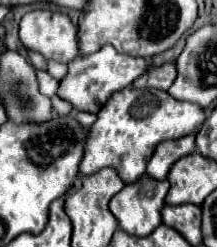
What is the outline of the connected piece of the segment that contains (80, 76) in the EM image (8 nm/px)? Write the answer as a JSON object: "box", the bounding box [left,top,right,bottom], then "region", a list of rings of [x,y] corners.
{"box":[59,46,153,112],"region":[[[103,46],[99,52],[75,58],[69,64],[69,74],[59,84],[59,96],[71,102],[75,110],[99,112],[113,92],[131,86],[135,78],[139,78],[143,72],[151,68],[151,64],[153,64],[151,58],[135,58],[135,56],[119,54],[113,46]]]}

